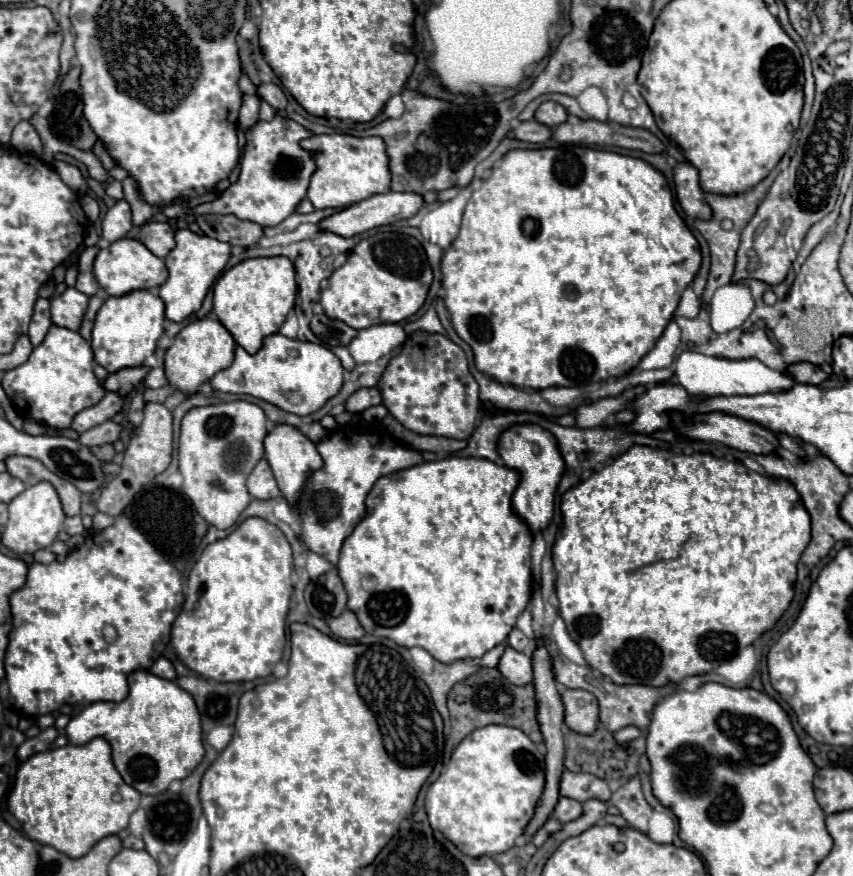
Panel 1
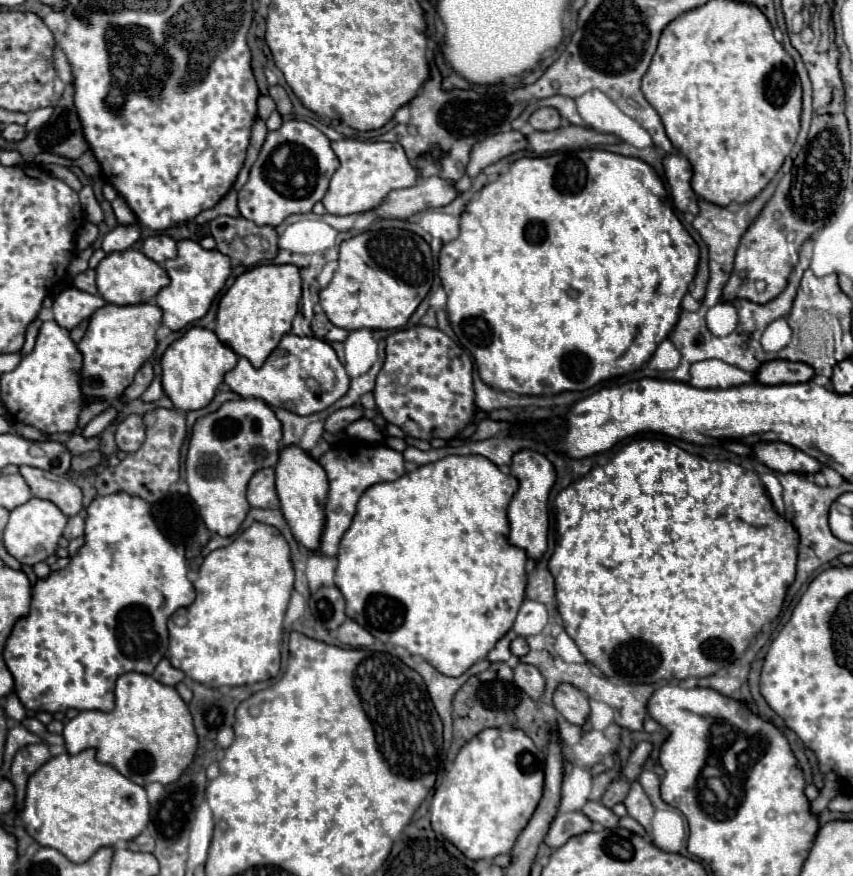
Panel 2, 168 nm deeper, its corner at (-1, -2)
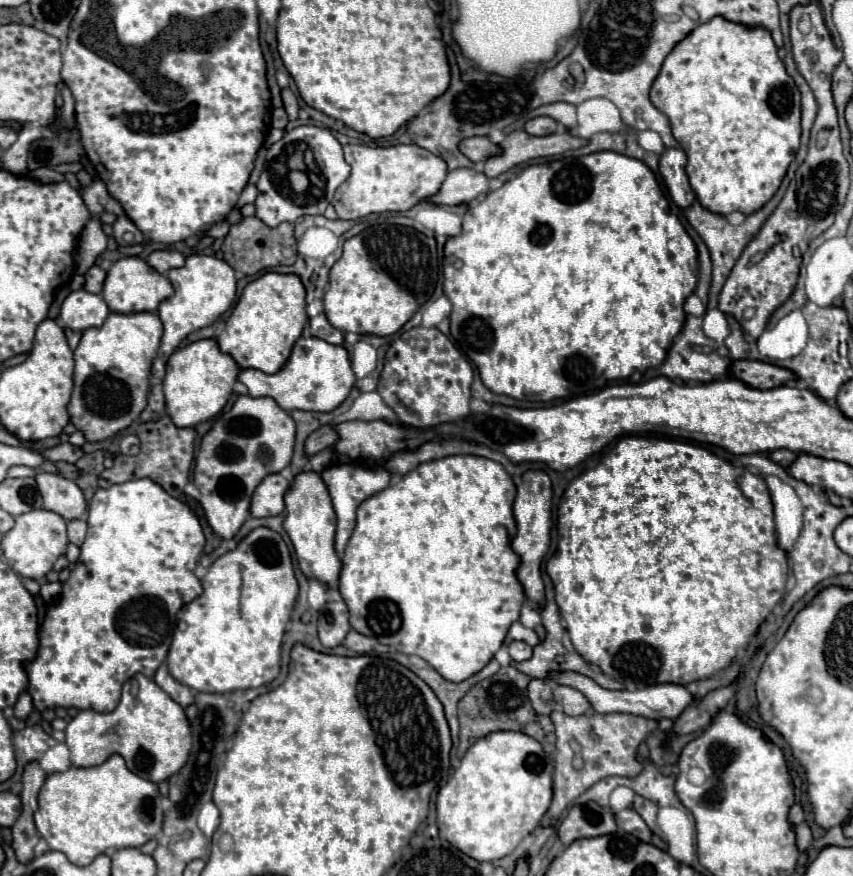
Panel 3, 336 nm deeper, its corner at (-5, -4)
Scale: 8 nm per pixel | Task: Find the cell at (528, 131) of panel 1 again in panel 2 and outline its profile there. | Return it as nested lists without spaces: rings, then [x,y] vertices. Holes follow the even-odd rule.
[[[501,132],[501,134],[495,134],[495,136],[489,136],[477,144],[473,144],[471,148],[471,160],[469,160],[469,166],[467,166],[467,174],[471,178],[475,178],[485,166],[489,164],[495,164],[497,160],[513,154],[513,152],[519,152],[527,146],[527,140],[521,132]]]

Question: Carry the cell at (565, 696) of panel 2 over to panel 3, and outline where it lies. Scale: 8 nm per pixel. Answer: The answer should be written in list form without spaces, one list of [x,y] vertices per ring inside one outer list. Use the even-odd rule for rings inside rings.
[[[555,686],[553,694],[555,698],[561,698],[561,708],[567,716],[581,716],[589,710],[587,698],[571,686]]]

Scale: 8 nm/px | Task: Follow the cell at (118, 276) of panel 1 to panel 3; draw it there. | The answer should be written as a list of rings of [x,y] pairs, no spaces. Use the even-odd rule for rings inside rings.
[[[127,256],[117,262],[107,270],[107,278],[103,284],[103,298],[113,312],[129,314],[129,312],[155,312],[157,306],[173,294],[173,286],[167,276],[155,272],[143,258],[137,256]]]

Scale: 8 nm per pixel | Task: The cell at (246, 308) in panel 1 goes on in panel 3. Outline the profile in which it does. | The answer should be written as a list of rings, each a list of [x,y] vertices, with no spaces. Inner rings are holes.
[[[267,272],[245,286],[217,344],[221,352],[233,356],[239,368],[255,368],[265,374],[275,374],[287,362],[305,322],[307,312],[303,282],[295,274]]]

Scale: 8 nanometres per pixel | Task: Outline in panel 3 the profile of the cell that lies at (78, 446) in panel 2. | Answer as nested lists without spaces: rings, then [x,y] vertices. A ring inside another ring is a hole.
[[[63,442],[63,444],[59,444],[59,446],[55,446],[55,448],[49,448],[49,450],[45,450],[45,454],[43,454],[47,460],[51,460],[51,462],[77,462],[81,456],[83,456],[83,448],[79,448],[79,446],[73,446],[71,442]]]

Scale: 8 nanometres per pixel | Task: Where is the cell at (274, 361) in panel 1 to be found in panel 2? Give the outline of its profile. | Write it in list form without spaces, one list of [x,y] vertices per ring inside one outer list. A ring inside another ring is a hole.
[[[285,334],[263,368],[253,368],[247,358],[225,374],[225,382],[243,398],[261,398],[269,406],[285,408],[299,416],[315,414],[329,408],[349,390],[349,376],[329,342],[313,336]]]

